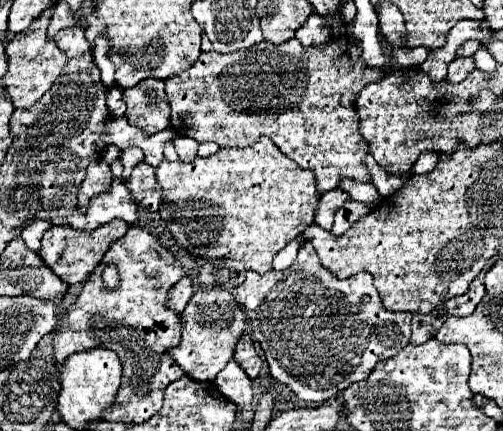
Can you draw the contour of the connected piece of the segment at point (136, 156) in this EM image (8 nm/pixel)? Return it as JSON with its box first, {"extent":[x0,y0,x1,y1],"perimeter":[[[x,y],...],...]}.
{"extent":[119,147,143,181],"perimeter":[[[127,147],[120,152],[119,159],[123,163],[123,175],[127,181],[131,175],[131,167],[137,167],[137,163],[143,163],[143,151],[139,147]]]}

